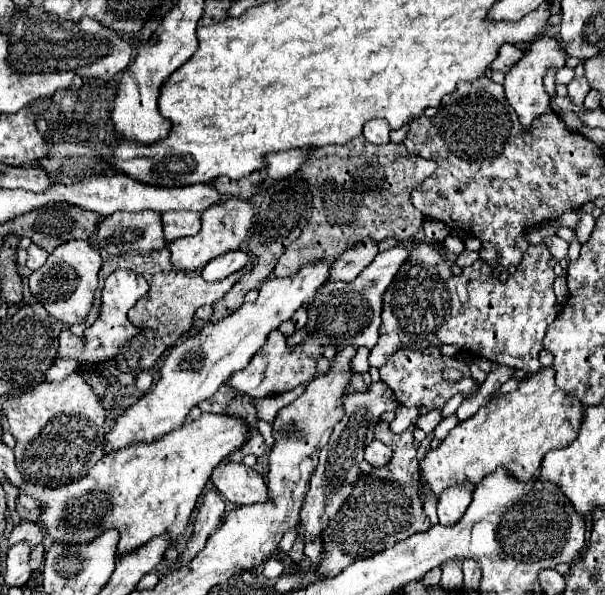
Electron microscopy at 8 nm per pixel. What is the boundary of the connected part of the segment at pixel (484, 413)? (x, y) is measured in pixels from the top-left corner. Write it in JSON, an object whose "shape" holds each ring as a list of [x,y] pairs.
{"shape":[[[542,367],[540,371],[522,379],[518,389],[494,397],[488,405],[478,409],[474,417],[454,427],[438,449],[428,451],[426,457],[420,461],[420,481],[428,481],[430,489],[436,495],[440,495],[450,485],[458,485],[464,481],[478,483],[498,467],[506,467],[520,481],[528,481],[538,473],[540,463],[548,451],[556,447],[566,447],[578,437],[582,419],[584,419],[584,405],[576,397],[570,397],[564,389],[558,389],[558,385],[554,383],[554,367]]]}

